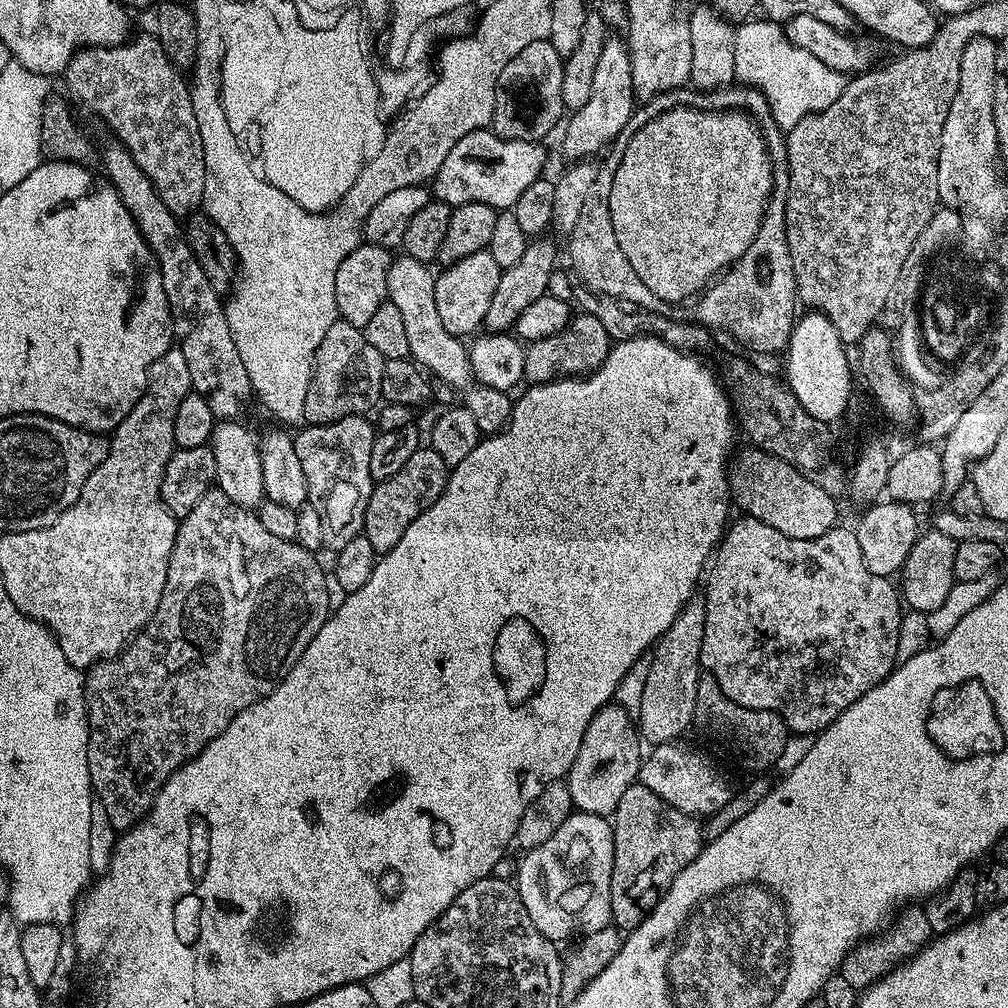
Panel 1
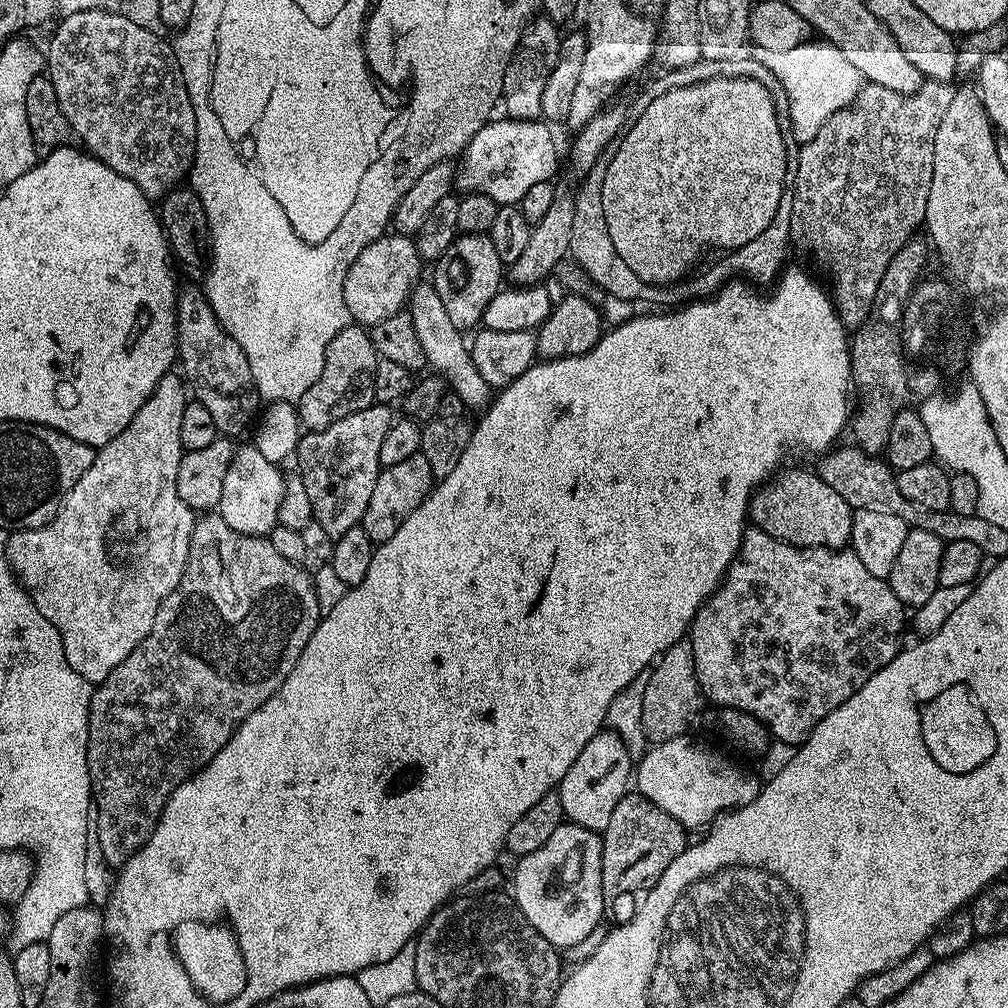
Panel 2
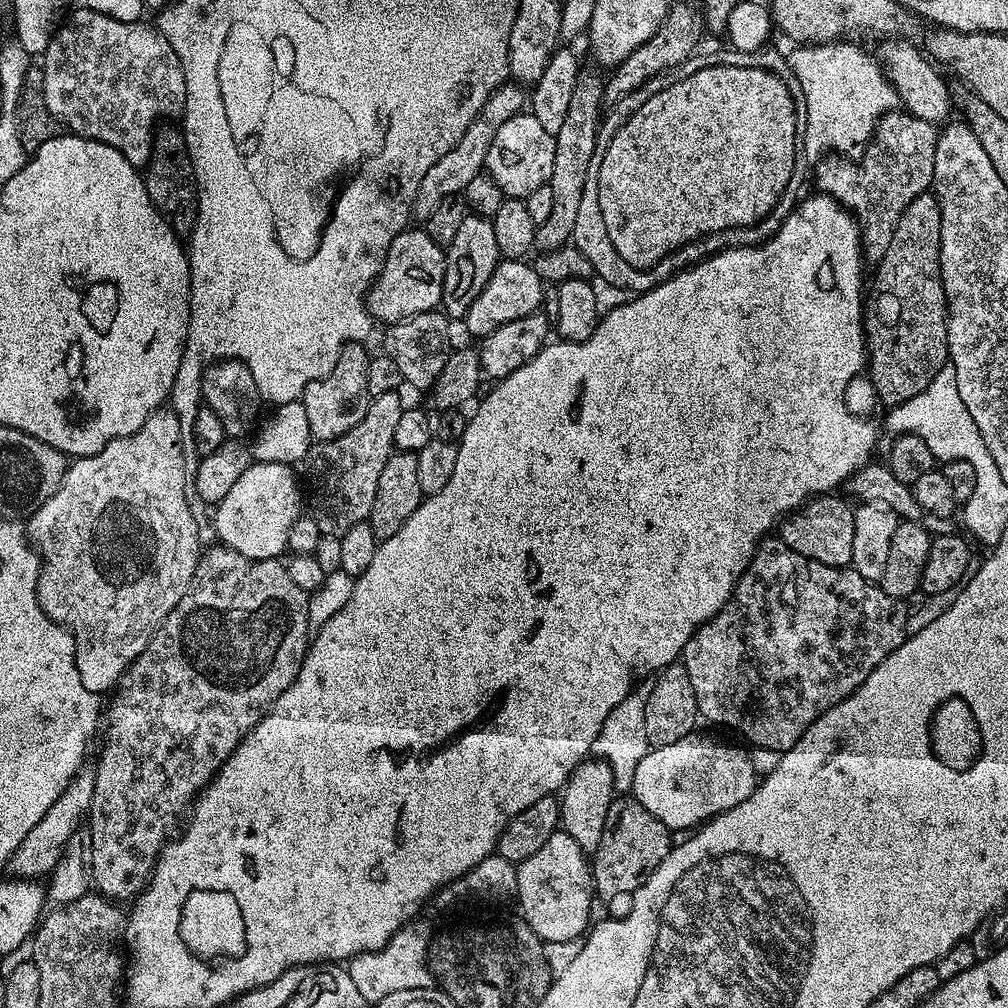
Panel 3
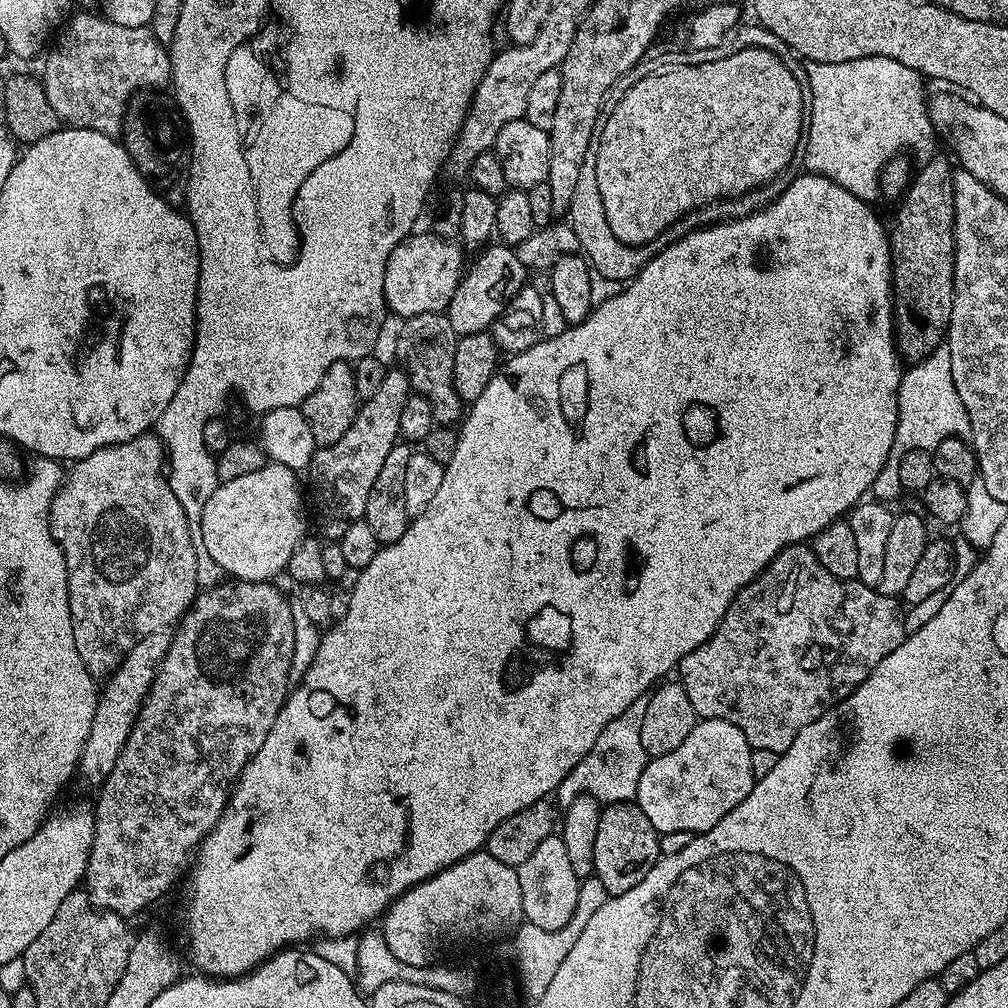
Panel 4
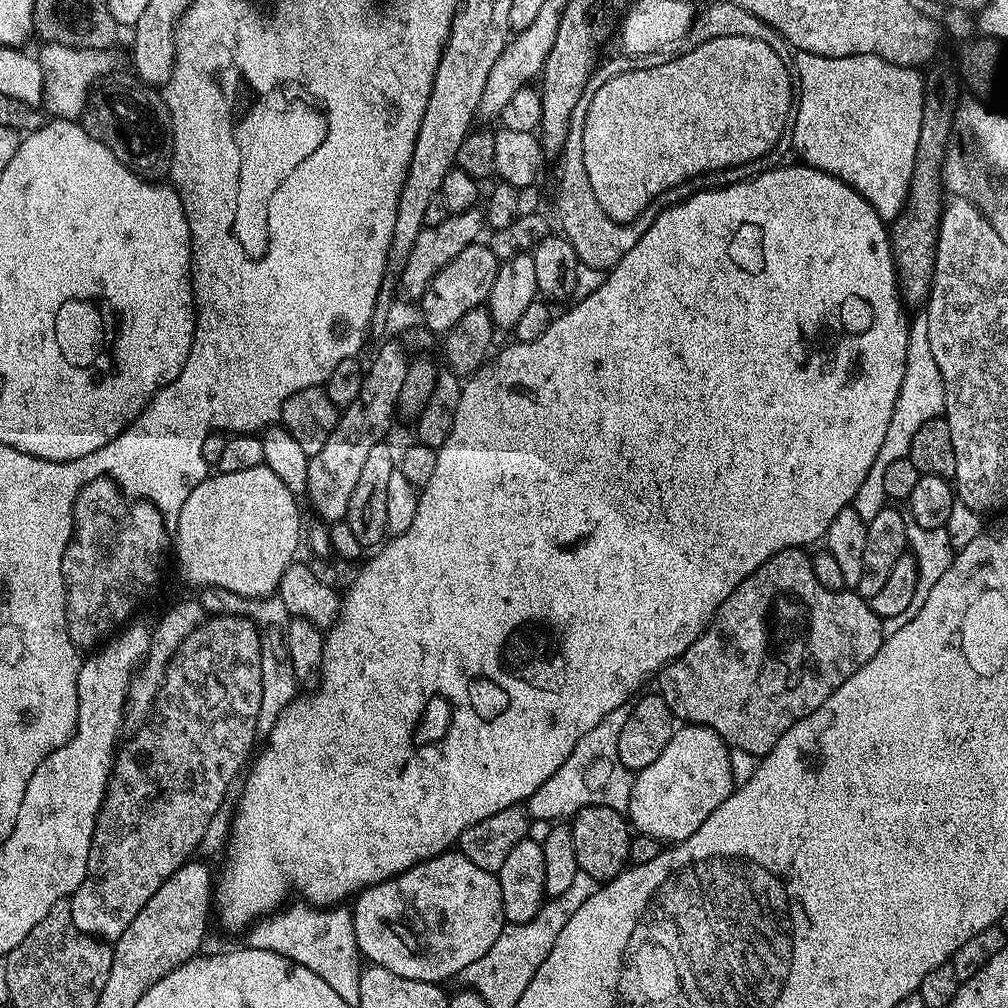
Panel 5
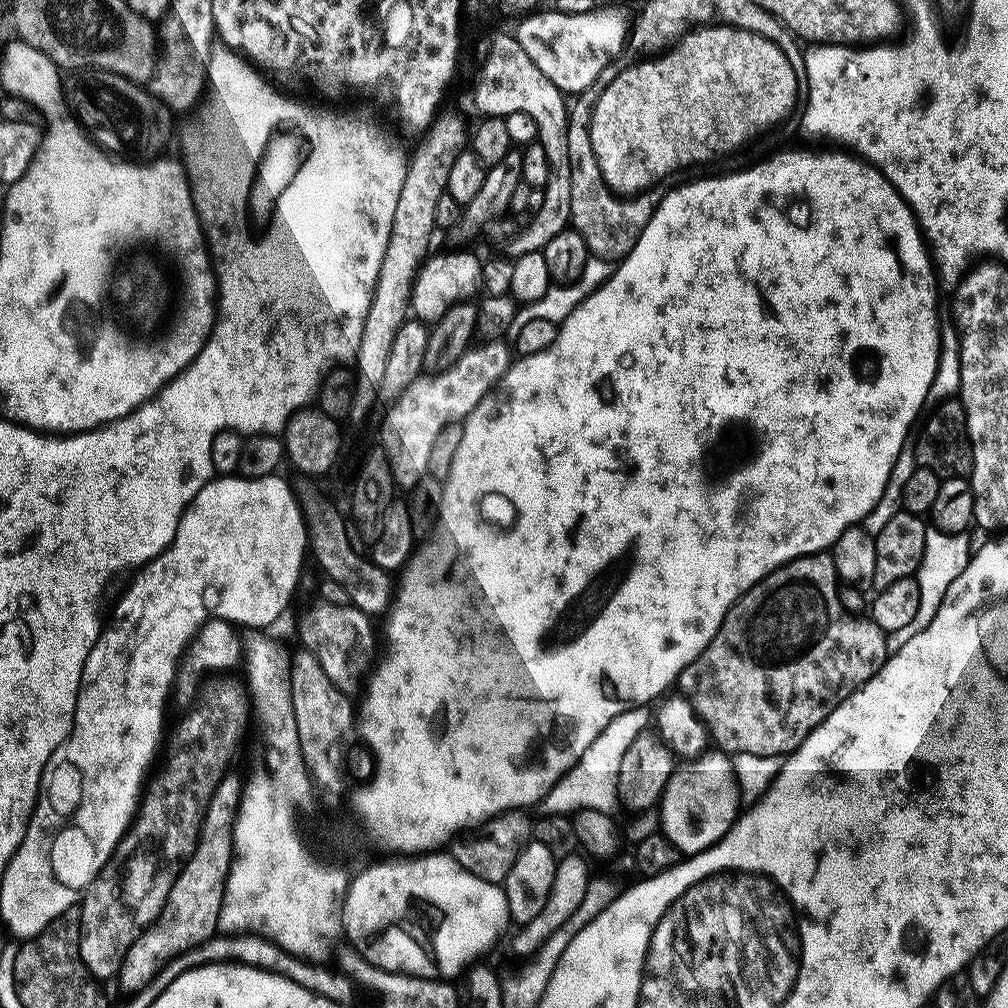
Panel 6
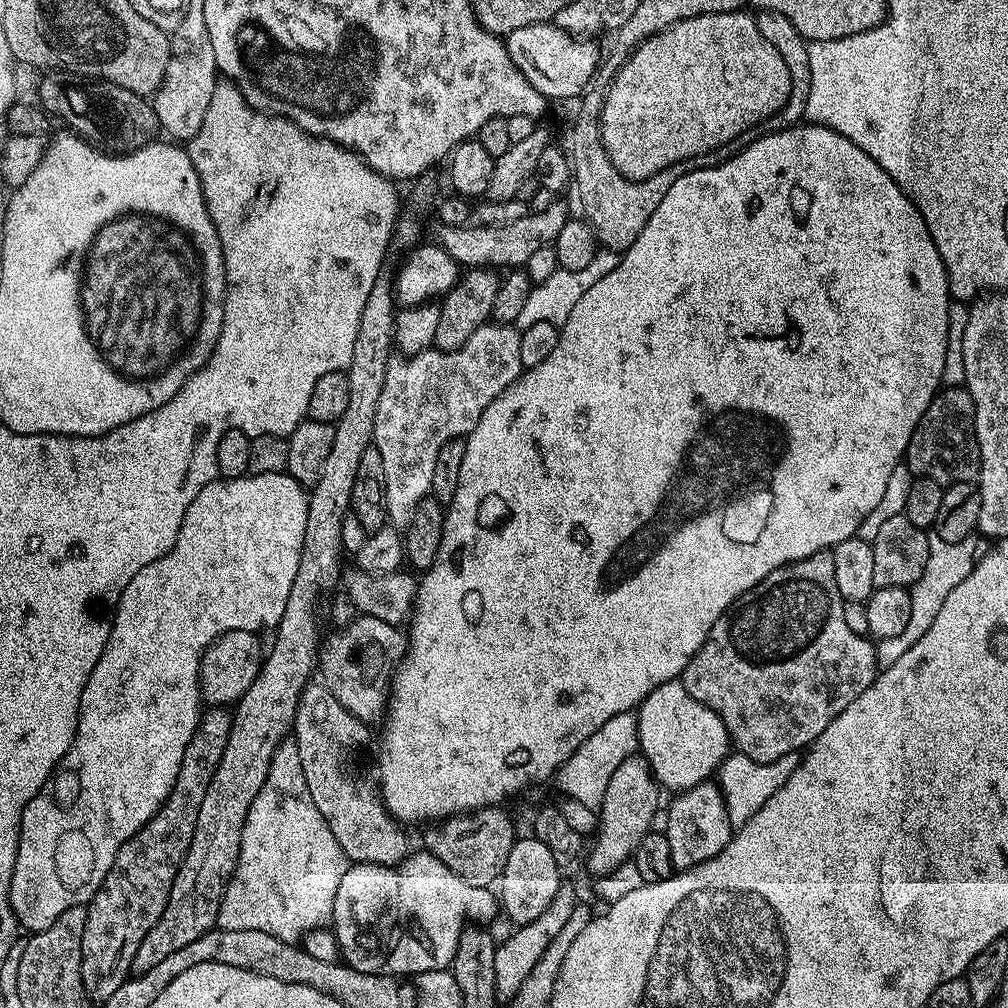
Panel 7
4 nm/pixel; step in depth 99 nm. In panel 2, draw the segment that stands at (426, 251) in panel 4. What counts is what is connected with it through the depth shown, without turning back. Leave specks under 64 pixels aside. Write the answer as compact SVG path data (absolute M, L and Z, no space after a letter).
M395 232L380 236L362 250L347 271L343 297L349 317L364 328L371 328L383 319L393 317L405 307L412 289L419 283L422 267L424 262L411 237Z

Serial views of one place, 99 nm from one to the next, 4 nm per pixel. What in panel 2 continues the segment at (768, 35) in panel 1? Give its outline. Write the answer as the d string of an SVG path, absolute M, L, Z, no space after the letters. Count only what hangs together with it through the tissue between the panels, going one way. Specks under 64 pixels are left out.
M809 42L794 50L759 50L758 58L772 71L772 76L788 95L786 115L792 120L794 138L799 145L810 142L825 122L843 108L850 108L862 87L862 78L846 54L827 42Z

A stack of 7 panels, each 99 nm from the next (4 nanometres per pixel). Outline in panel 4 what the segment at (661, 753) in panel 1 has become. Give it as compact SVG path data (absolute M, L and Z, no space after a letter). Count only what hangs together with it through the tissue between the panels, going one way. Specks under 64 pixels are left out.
M701 719L686 734L686 742L670 750L670 754L653 756L648 765L642 770L642 778L638 778L638 790L634 803L650 818L650 826L661 834L667 832L688 832L687 834L699 834L718 826L738 802L742 802L750 794L750 790L757 780L751 769L751 754L753 749L746 742L746 734L738 726L734 726L725 720Z

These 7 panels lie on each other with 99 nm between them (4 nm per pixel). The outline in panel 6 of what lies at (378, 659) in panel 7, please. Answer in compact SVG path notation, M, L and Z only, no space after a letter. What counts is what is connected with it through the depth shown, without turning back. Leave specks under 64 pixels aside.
M320 600L317 604L312 604L300 616L300 640L305 649L315 653L322 662L326 675L330 678L333 686L344 693L352 694L356 688L359 689L366 671L373 665L375 652L378 650L378 636L372 633L373 621L362 610L353 608L351 603L335 604L332 600Z

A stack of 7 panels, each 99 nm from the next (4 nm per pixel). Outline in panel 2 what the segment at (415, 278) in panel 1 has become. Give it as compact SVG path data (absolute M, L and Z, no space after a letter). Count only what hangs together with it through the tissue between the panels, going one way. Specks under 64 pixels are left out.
M430 282L418 283L408 297L406 311L414 322L414 330L418 333L418 342L422 342L427 367L447 381L447 387L456 392L458 398L464 403L465 409L486 409L493 399L493 389L489 388L488 383L482 378L482 374L478 374L472 361L469 341L466 339L465 333L456 328L454 322L450 322L442 298L438 298L436 287Z

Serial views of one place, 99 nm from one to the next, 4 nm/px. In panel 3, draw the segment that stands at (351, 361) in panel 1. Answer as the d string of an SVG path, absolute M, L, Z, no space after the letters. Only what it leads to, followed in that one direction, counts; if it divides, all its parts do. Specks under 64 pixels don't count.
M357 342L348 344L344 348L343 355L345 357L356 356L357 368L347 368L347 363L341 362L330 370L330 374L319 377L308 384L306 407L313 441L333 440L346 434L346 430L354 427L356 421L366 414L370 403L366 386L366 365L370 356L369 353L364 353L364 347L363 343Z

